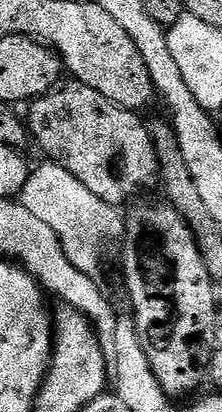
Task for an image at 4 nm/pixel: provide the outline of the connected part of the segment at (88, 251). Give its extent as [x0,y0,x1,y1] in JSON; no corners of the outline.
[19,161,124,277]

